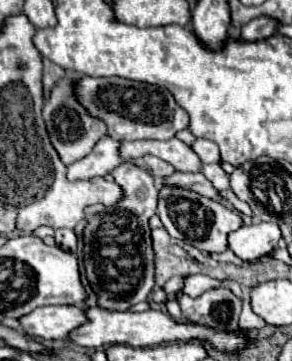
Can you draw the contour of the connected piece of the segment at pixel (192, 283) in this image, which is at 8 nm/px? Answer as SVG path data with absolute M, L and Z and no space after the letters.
M194 274L194 276L188 276L186 278L186 284L184 284L184 290L188 296L196 298L208 290L214 290L214 288L220 288L222 282L216 280L216 278L210 278L210 276L204 276L204 274Z

